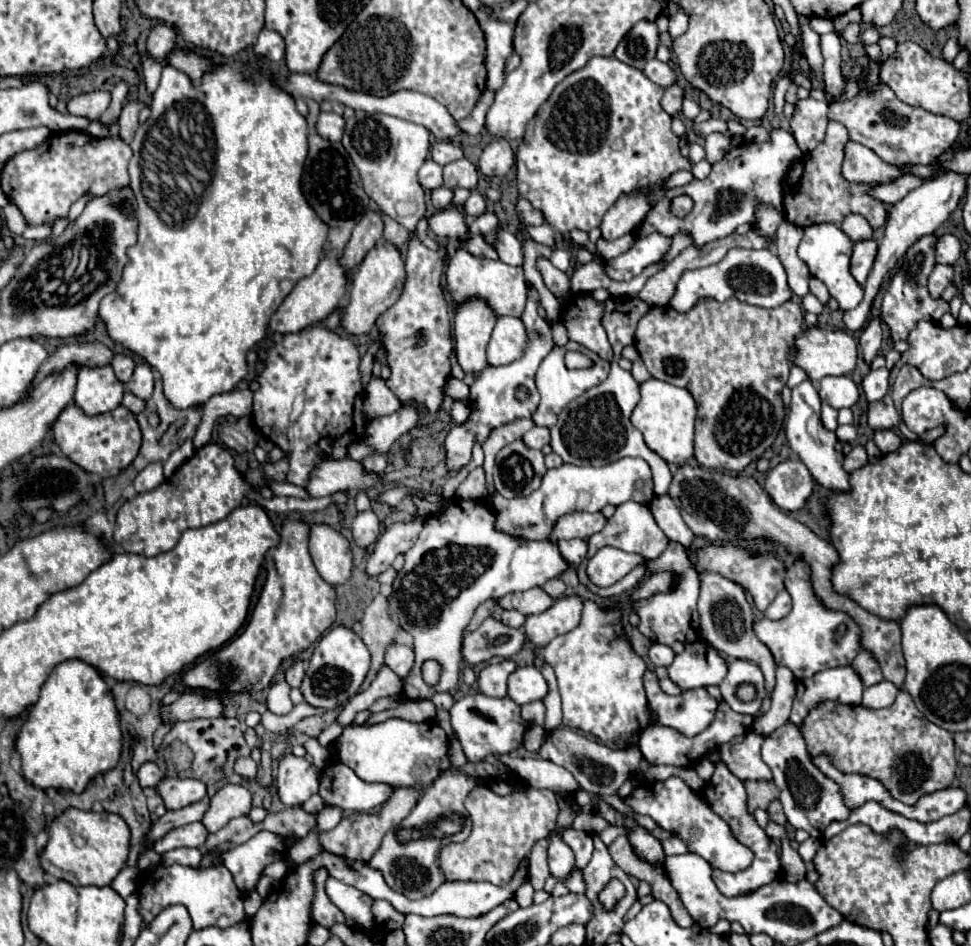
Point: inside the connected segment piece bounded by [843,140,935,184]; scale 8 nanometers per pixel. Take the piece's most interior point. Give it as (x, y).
(860, 165)

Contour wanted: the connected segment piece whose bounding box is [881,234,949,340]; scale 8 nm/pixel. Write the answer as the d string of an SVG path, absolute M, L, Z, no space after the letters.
M929 234L919 238L905 254L905 262L901 266L901 270L893 276L889 290L883 296L883 306L881 306L881 318L883 322L891 328L891 338L893 340L907 340L909 332L913 330L913 326L921 320L927 322L939 322L939 318L949 312L949 304L941 298L931 298L927 294L927 278L935 266L935 244L937 244L937 236Z

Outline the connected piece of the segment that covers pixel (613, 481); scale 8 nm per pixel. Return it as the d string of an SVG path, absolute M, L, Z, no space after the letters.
M621 458L617 462L605 466L573 466L563 464L559 468L551 468L545 472L541 486L523 498L503 498L497 490L491 492L491 508L495 514L497 532L505 532L509 536L517 536L523 540L549 540L555 522L575 510L581 512L599 512L603 506L613 504L619 506L627 500L635 500L639 504L649 504L653 500L653 482L651 468L641 458Z

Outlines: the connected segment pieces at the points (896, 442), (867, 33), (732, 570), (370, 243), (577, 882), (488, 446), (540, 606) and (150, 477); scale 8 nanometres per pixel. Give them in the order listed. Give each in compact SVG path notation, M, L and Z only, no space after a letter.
M892 429L891 432L889 430L881 430L881 432L877 432L873 436L873 442L881 450L881 454L889 454L889 452L895 452L903 444L903 438L899 434L895 434Z
M863 26L861 28L861 46L863 48L867 48L869 44L875 44L879 40L879 32L877 32L877 28L875 26Z
M709 544L707 548L697 550L697 556L693 556L693 560L695 560L695 568L697 568L697 570L719 572L721 576L731 578L733 582L741 584L741 586L753 596L755 608L761 610L761 612L763 612L763 610L773 602L773 598L785 588L785 586L783 586L785 570L783 570L783 564L781 564L775 556L757 556L757 558L751 558L747 550L733 548L733 546L715 546L715 544Z
M369 210L361 222L353 228L353 236L341 252L341 264L351 270L361 264L365 254L375 246L375 242L383 236L383 218L377 210Z
M573 870L571 876L565 880L565 886L569 888L569 892L573 894L581 894L585 890L585 884L583 884L583 876L579 870Z
M525 418L525 420L513 420L513 424L503 424L501 428L493 428L493 432L483 440L483 452L485 452L485 474L487 474L487 490L491 492L493 490L493 482L491 482L491 470L493 470L493 464L495 464L495 456L497 452L519 440L529 428L533 428L533 420L531 418Z
M531 588L527 592L519 592L519 594L507 594L507 596L499 598L497 604L501 608L507 608L507 610L513 608L513 610L519 610L521 614L529 616L529 614L545 612L553 604L553 598L543 588Z
M153 462L153 464L145 466L145 468L137 474L133 486L135 486L135 490L141 494L141 492L149 492L149 490L157 488L163 480L165 480L165 476L163 476L163 464L161 464L161 462Z

